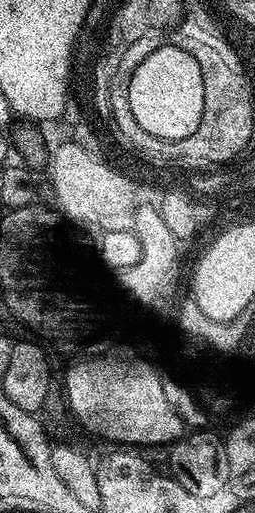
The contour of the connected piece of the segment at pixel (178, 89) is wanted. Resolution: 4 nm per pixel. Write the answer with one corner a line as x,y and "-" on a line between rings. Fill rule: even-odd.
181,48
155,49
130,77
129,101
134,120
161,139
183,139
195,133
203,113
203,76
191,53

